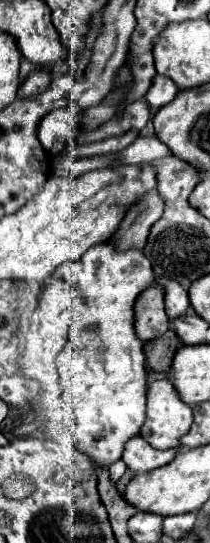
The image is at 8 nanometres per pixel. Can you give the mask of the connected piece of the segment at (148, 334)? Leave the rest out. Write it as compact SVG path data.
M154 282L154 286L150 286L150 290L142 294L142 298L138 298L134 312L136 334L140 340L154 340L170 328L162 302L162 286L158 282Z

